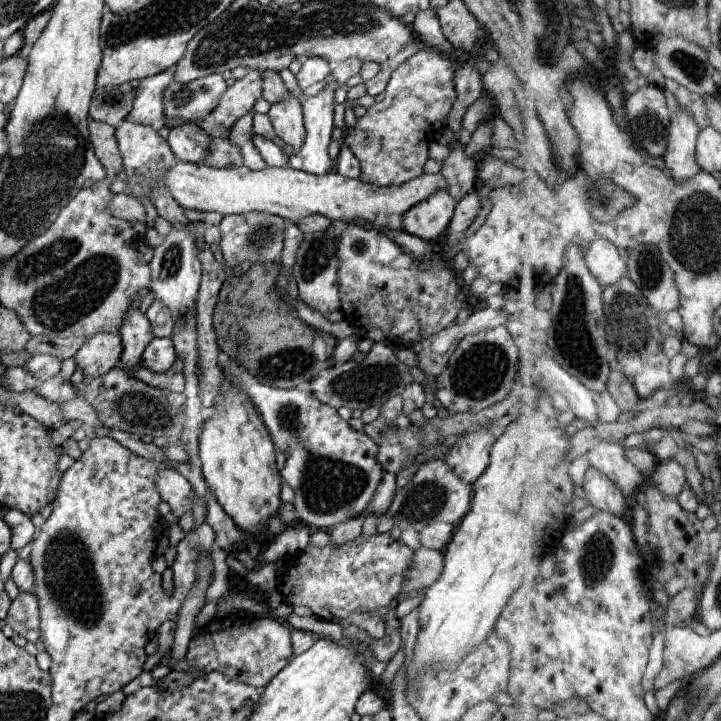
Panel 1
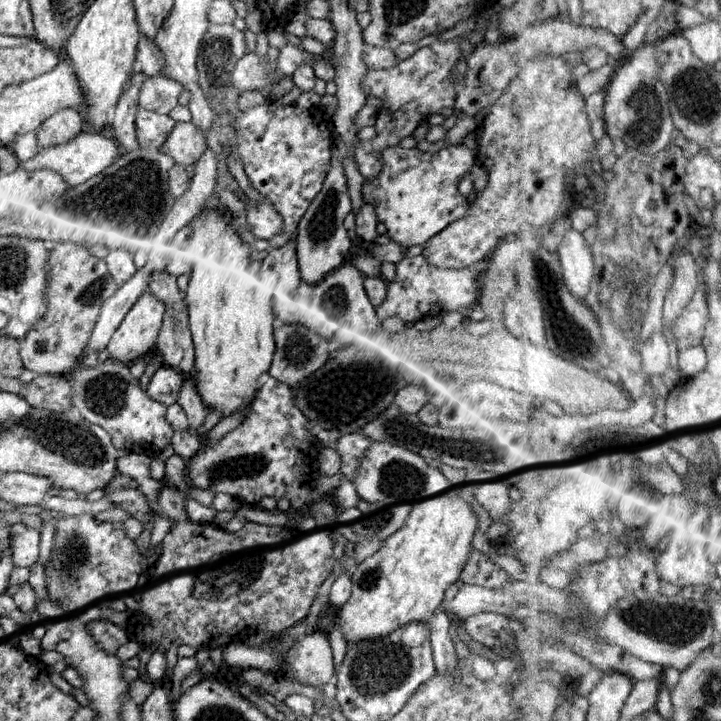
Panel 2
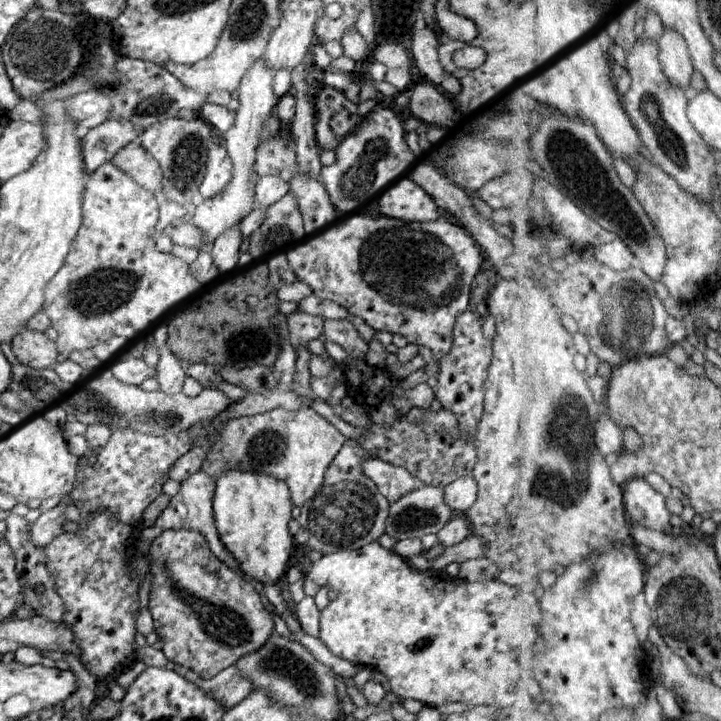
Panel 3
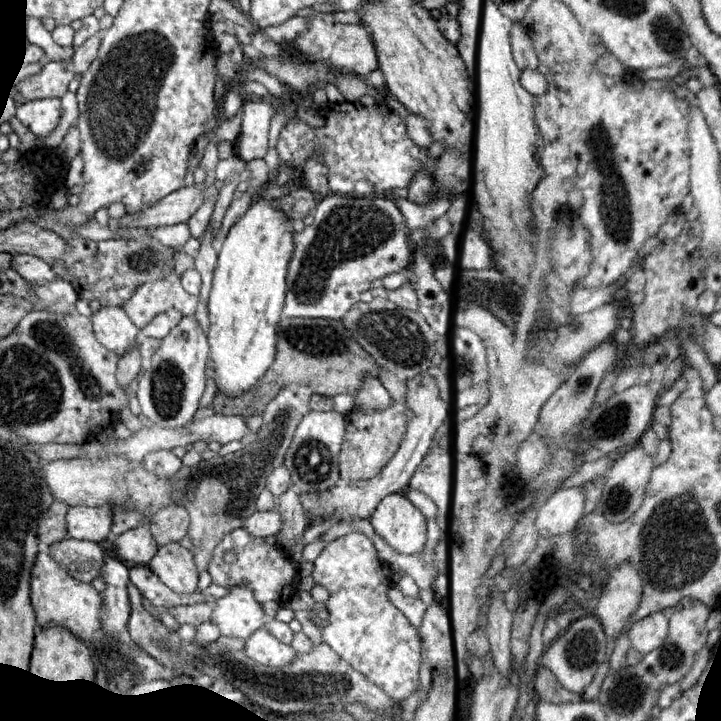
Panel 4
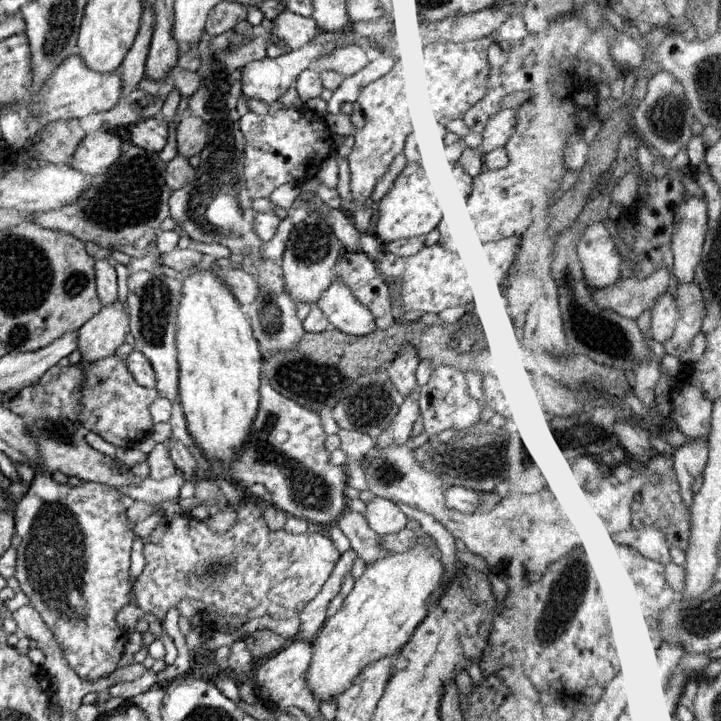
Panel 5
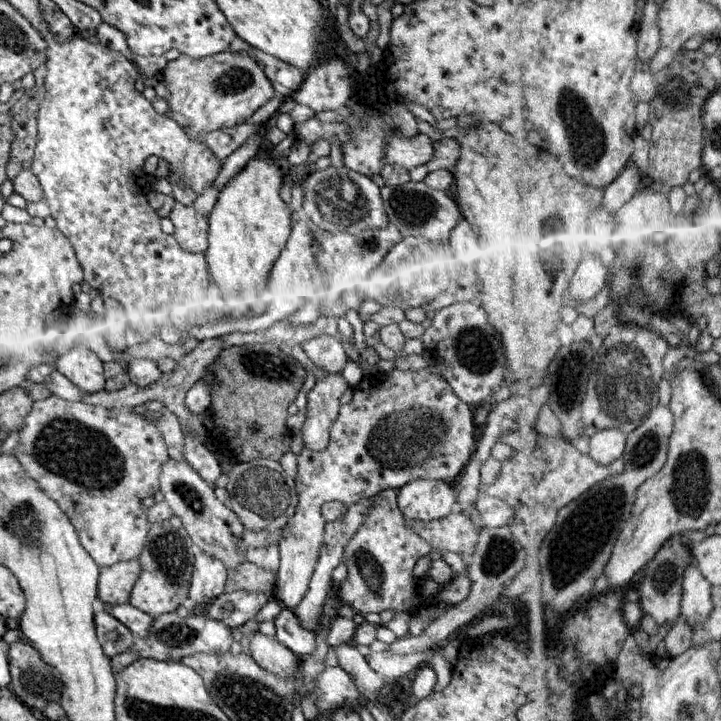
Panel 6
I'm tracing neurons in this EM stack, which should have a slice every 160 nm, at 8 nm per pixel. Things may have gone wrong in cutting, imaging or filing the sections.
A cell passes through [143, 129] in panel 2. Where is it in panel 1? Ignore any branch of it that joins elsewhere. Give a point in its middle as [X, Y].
[190, 143]

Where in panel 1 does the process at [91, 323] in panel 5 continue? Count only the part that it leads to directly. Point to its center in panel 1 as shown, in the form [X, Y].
[100, 353]

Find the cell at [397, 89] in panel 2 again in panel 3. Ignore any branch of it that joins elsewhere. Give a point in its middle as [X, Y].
[375, 167]

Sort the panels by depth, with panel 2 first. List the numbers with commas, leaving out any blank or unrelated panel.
2, 5, 4, 1, 6, 3

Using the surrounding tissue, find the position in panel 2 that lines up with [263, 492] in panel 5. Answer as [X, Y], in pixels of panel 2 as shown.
[276, 505]

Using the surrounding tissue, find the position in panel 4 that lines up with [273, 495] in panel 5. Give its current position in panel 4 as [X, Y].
[310, 212]

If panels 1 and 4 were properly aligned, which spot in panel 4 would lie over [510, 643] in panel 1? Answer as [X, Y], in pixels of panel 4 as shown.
[551, 115]

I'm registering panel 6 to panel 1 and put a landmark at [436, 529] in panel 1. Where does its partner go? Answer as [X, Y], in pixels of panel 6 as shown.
[431, 187]

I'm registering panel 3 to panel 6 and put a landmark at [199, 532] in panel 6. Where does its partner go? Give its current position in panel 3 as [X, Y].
[205, 210]

